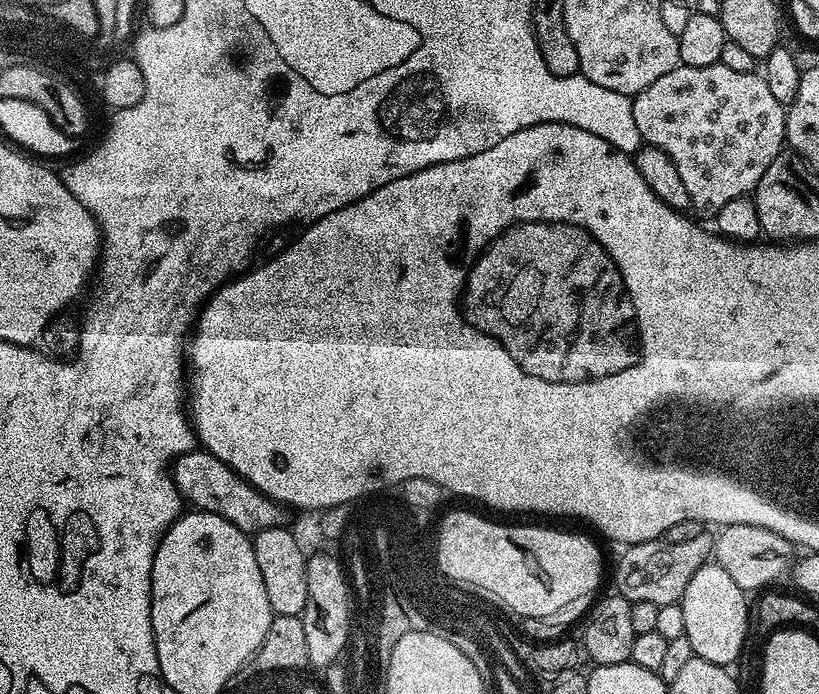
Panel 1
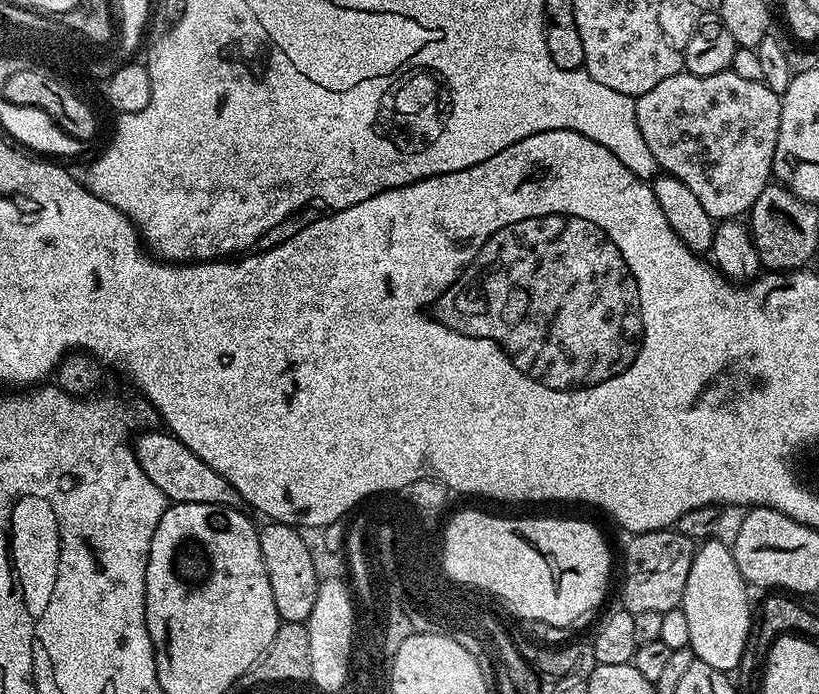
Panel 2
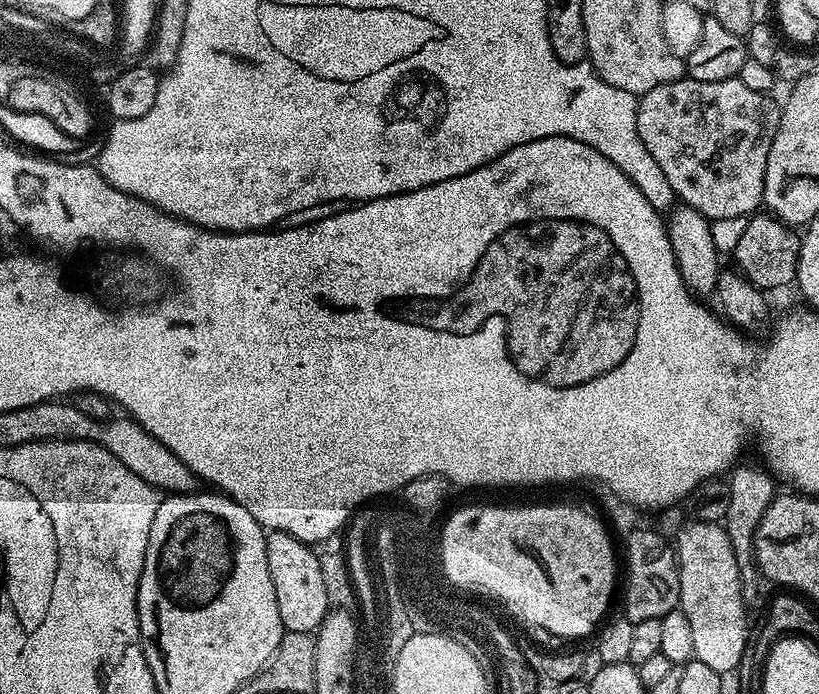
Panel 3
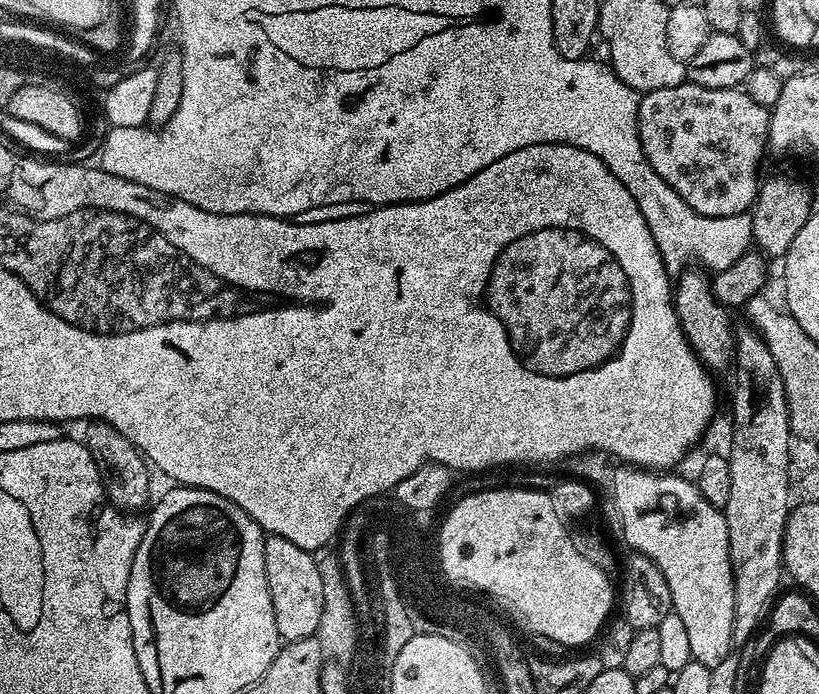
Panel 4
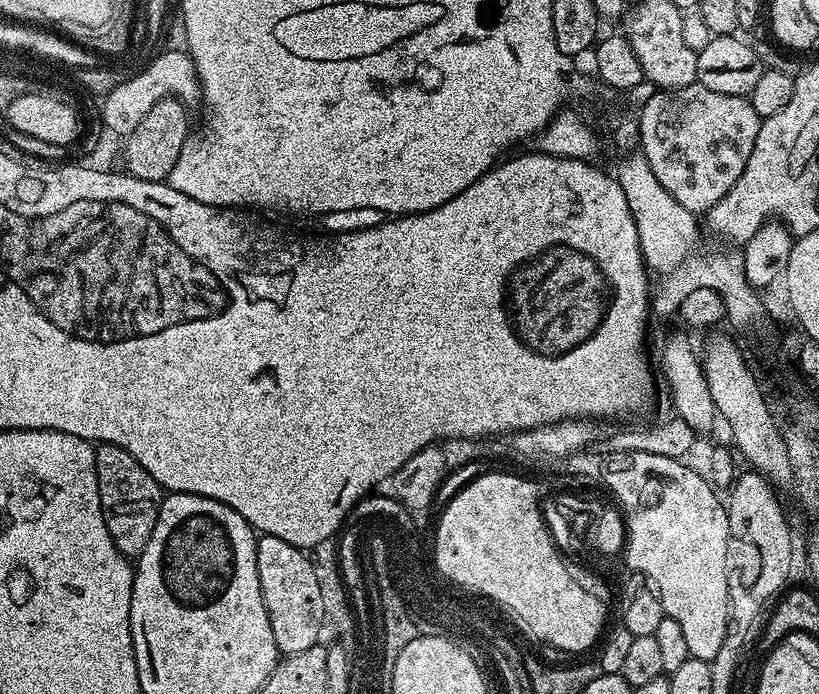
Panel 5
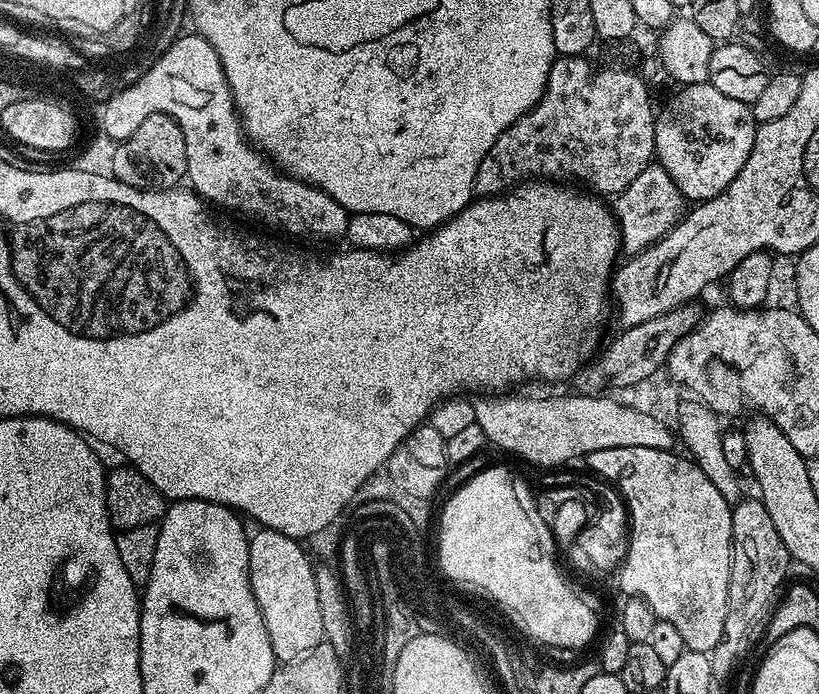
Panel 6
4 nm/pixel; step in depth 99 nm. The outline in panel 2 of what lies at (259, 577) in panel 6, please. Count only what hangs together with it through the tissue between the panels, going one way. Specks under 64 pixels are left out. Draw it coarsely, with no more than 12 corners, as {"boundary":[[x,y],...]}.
{"boundary":[[259,529],[283,623],[303,624],[321,580],[300,529]]}

